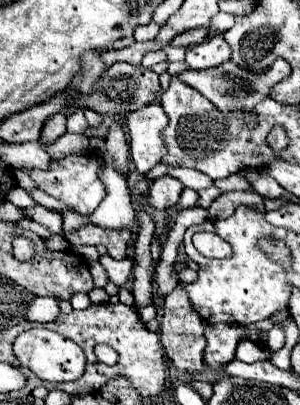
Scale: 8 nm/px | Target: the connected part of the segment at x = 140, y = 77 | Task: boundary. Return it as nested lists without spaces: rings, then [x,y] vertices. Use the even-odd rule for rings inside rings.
[[[117,62],[103,72],[101,80],[95,84],[95,90],[89,96],[77,96],[71,102],[77,106],[93,108],[99,114],[113,114],[113,116],[119,114],[127,118],[133,110],[153,104],[159,98],[159,94],[161,94],[161,84],[159,84],[159,76],[153,70],[147,70],[135,64],[127,64],[127,62]]]

